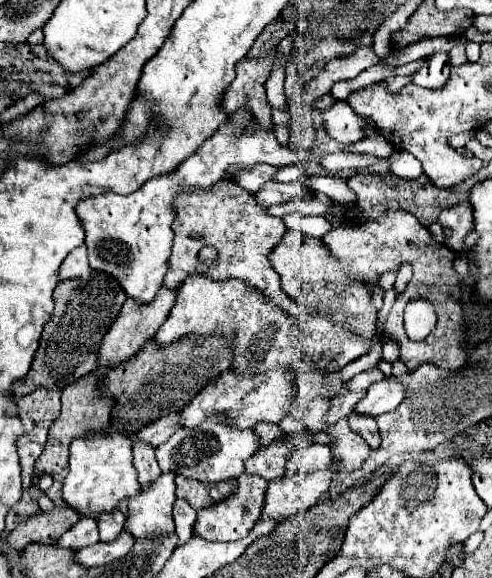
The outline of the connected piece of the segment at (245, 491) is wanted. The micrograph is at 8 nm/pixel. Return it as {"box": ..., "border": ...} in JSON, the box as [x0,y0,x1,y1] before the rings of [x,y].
{"box":[193,474,267,542],"border":[[[243,474],[237,480],[237,494],[229,498],[229,502],[221,502],[221,506],[209,506],[209,510],[199,510],[197,520],[193,524],[193,534],[211,542],[233,542],[247,536],[247,532],[255,526],[259,514],[261,514],[261,502],[265,498],[265,486],[267,482],[261,482],[261,478],[249,478]]]}

